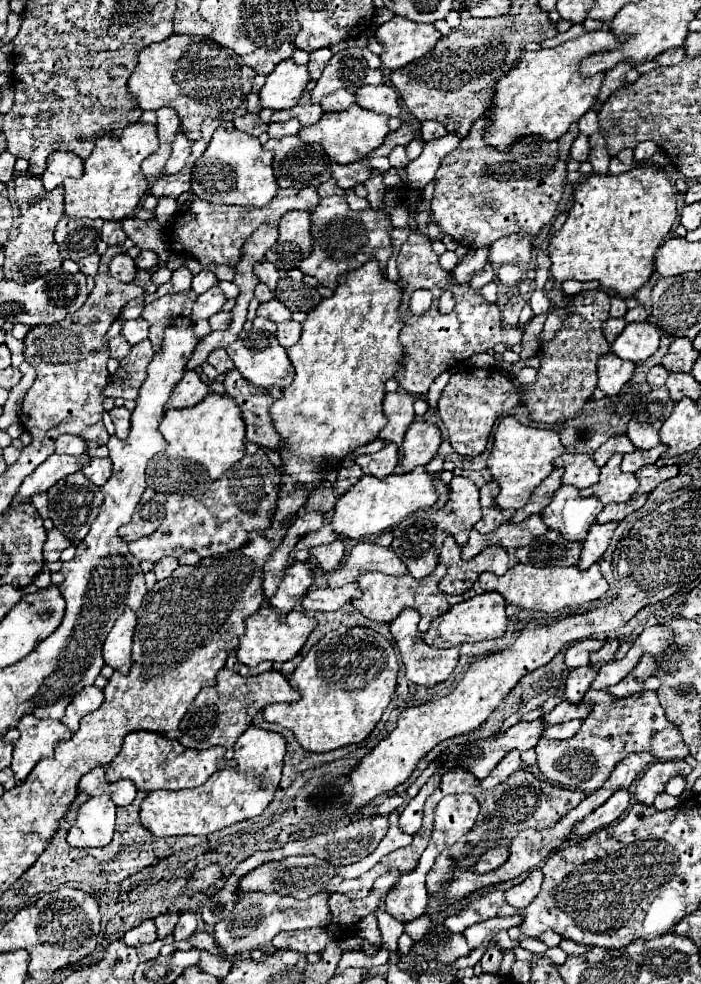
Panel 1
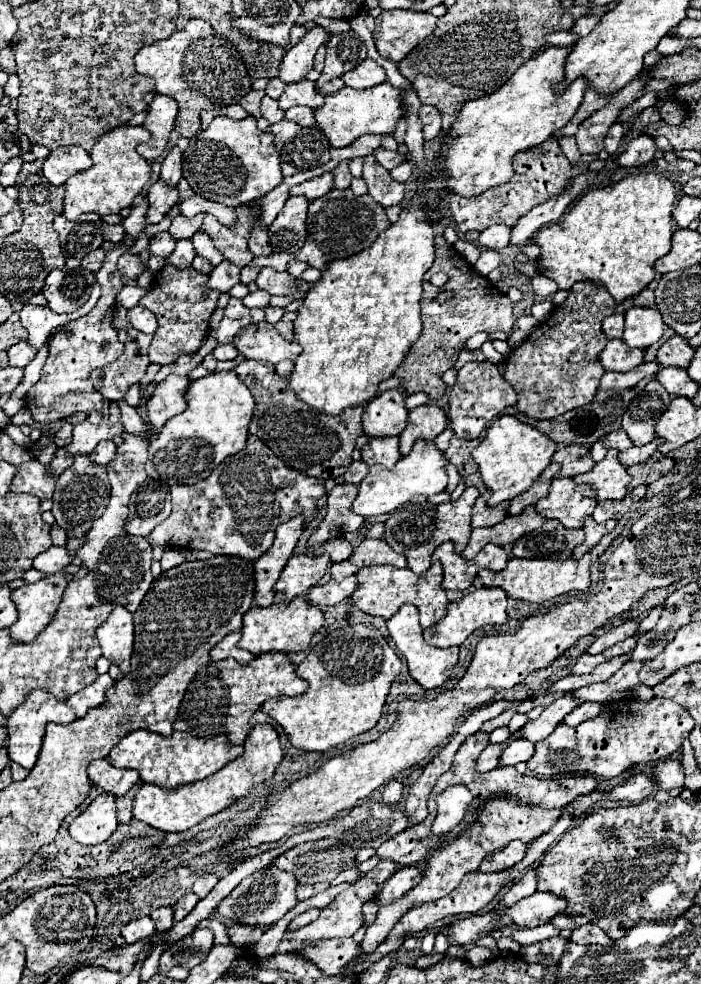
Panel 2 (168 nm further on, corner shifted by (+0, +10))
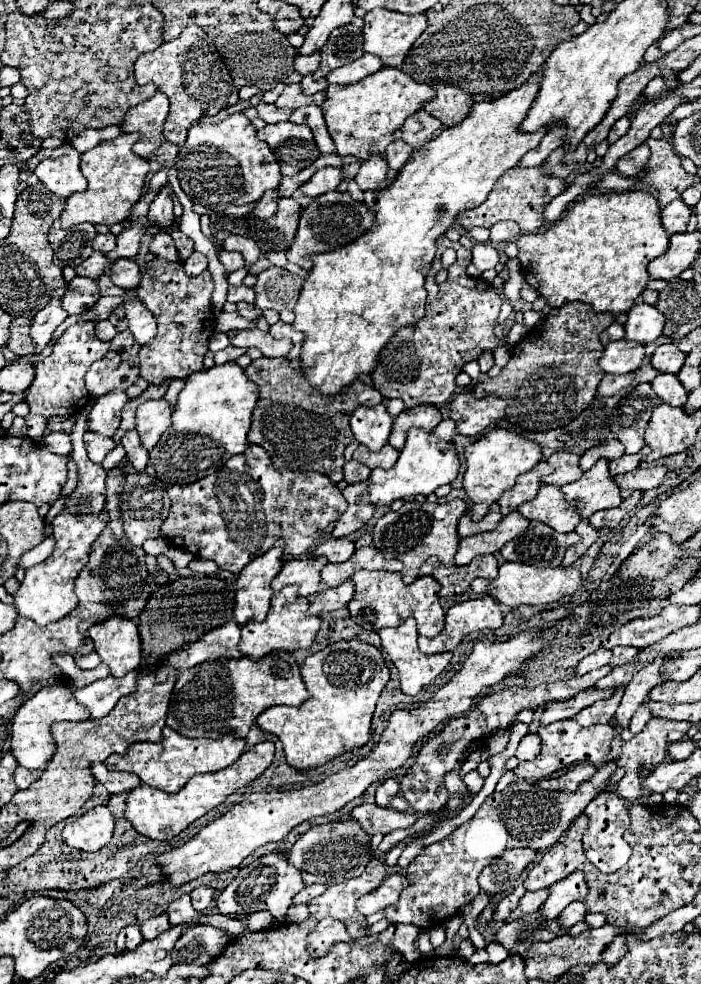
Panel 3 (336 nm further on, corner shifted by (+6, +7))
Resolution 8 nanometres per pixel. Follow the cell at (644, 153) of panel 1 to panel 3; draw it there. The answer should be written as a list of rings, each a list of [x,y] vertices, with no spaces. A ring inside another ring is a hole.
[[[644,142],[642,146],[634,148],[632,152],[624,154],[624,156],[618,160],[616,172],[620,172],[622,176],[636,176],[636,174],[646,166],[648,158],[650,158],[650,148],[648,148],[648,144]]]

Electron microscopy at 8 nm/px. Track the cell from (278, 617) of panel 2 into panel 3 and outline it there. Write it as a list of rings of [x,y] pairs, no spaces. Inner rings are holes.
[[[286,588],[272,596],[272,606],[264,622],[250,620],[242,626],[242,640],[240,640],[238,650],[242,652],[242,656],[248,656],[250,660],[260,660],[262,656],[274,650],[294,652],[300,648],[308,648],[314,642],[318,628],[320,628],[320,618],[308,614],[308,600],[296,596],[292,588]]]

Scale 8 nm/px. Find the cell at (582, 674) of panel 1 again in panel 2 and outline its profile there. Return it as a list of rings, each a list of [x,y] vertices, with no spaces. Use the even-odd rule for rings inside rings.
[[[584,653],[582,657],[578,657],[578,663],[572,667],[572,673],[574,673],[574,675],[590,673],[596,665],[600,665],[600,663],[604,663],[604,661],[606,661],[604,655],[588,655],[588,653]]]

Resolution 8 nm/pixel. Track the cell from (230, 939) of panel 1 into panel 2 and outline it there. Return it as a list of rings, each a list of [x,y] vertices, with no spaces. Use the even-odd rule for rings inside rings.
[[[268,865],[266,869],[260,869],[252,873],[248,879],[244,879],[220,905],[218,913],[224,919],[230,919],[234,923],[244,925],[274,925],[278,919],[286,915],[288,909],[296,905],[296,879],[292,873],[278,869],[276,865]]]

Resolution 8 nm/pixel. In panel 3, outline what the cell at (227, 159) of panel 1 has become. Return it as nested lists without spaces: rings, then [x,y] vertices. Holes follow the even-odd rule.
[[[236,112],[218,124],[196,124],[188,130],[188,140],[176,156],[176,170],[182,190],[192,202],[198,202],[210,212],[220,204],[252,204],[266,190],[274,190],[280,184],[280,168],[266,142],[256,138],[256,130],[250,120]]]

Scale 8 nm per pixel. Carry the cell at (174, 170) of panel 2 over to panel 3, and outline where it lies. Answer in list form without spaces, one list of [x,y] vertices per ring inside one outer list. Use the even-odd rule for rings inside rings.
[[[164,184],[160,188],[160,192],[154,196],[154,200],[150,204],[148,220],[154,222],[156,226],[162,226],[162,228],[172,224],[174,212],[172,212],[172,188],[170,188],[170,184]]]

